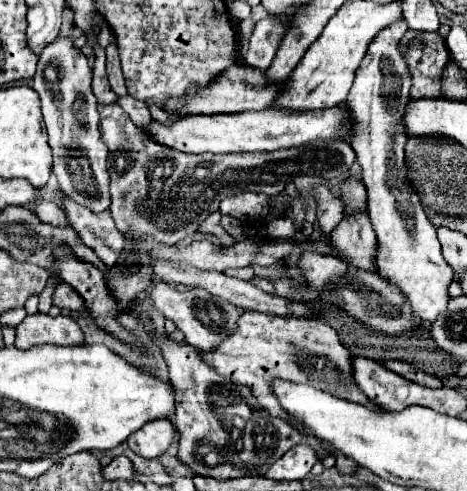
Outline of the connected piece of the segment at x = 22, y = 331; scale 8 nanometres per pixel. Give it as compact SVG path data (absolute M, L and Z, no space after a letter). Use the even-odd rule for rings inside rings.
M44 313L26 315L20 325L16 325L18 349L32 349L36 345L80 345L84 335L74 319L68 315L50 317Z

